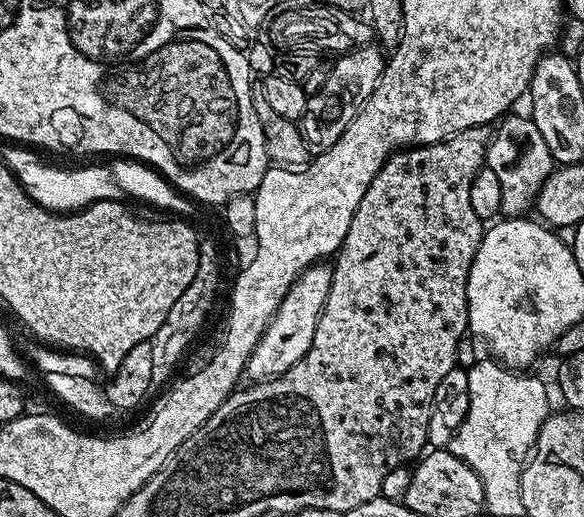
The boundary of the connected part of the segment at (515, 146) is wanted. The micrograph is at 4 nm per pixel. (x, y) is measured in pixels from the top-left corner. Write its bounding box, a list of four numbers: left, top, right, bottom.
[485,116,555,218]

